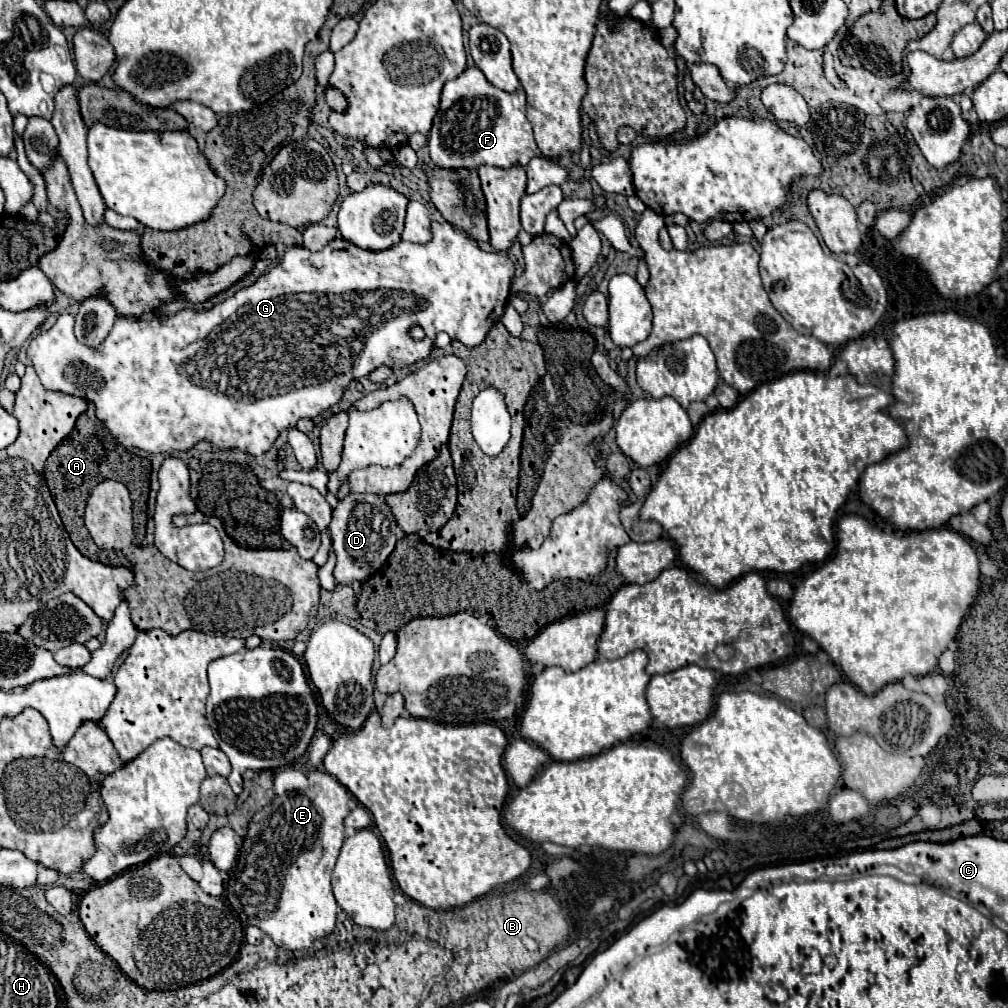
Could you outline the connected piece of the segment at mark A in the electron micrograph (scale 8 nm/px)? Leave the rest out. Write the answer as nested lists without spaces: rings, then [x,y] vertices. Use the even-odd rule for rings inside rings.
[[[88,403],[88,409],[78,417],[72,433],[50,453],[46,467],[44,467],[44,479],[48,483],[48,489],[52,493],[54,503],[58,507],[62,523],[66,527],[72,543],[78,547],[78,551],[84,557],[96,559],[96,561],[106,561],[108,565],[130,567],[128,559],[122,553],[118,553],[118,551],[106,553],[92,541],[88,529],[84,527],[84,507],[86,507],[86,499],[90,497],[90,491],[96,487],[96,483],[100,483],[102,479],[116,479],[128,487],[130,497],[134,501],[134,515],[146,515],[148,473],[150,473],[150,467],[144,463],[144,459],[126,451],[112,437],[108,427],[96,417],[94,405]]]

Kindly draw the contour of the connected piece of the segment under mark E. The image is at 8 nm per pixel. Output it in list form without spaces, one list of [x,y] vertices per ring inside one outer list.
[[[310,771],[308,781],[310,785],[306,791],[292,791],[284,797],[278,795],[252,817],[248,825],[250,833],[246,833],[238,861],[226,881],[226,899],[238,913],[242,925],[262,929],[278,947],[288,951],[308,949],[316,939],[330,935],[334,929],[338,905],[332,895],[330,875],[344,843],[342,821],[350,811],[352,799],[348,789],[326,771]]]

